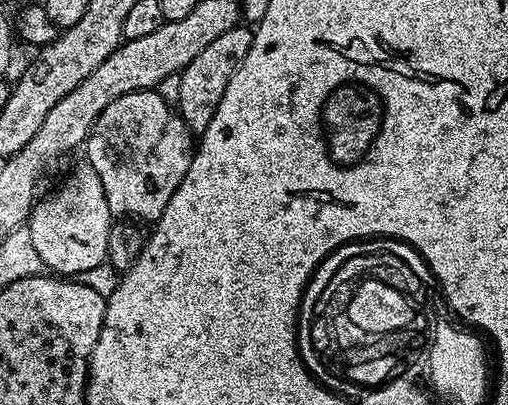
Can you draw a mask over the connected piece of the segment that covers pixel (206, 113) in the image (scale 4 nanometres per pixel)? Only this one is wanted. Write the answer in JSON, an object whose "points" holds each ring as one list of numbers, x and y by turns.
{"points":[[239,23,232,27,232,31,224,31,188,63,178,74,180,79,180,95,176,102,176,111,184,119,191,133,200,135,212,123,212,115,216,115,216,107,220,107,220,99,224,99,224,87,228,87,228,79,244,63,244,55,248,55,248,47,252,47,254,30,249,24]]}

